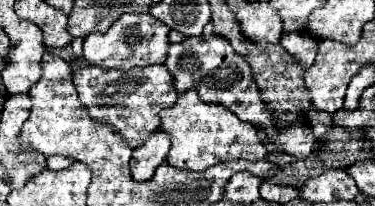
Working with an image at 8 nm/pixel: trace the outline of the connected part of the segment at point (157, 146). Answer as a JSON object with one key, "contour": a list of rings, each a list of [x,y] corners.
{"contour":[[[154,132],[144,146],[136,148],[130,160],[130,170],[132,170],[132,180],[144,182],[150,180],[154,170],[166,160],[166,154],[170,150],[168,134],[164,132]]]}

